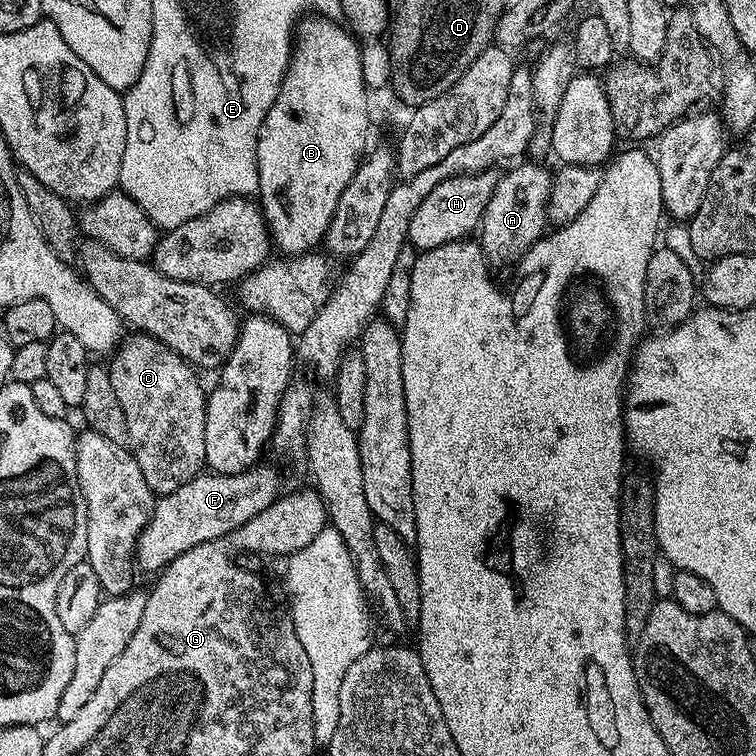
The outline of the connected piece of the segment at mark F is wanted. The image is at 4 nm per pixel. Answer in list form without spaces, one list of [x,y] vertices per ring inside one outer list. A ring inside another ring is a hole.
[[[257,463],[236,476],[201,474],[186,482],[186,486],[178,486],[178,490],[159,497],[136,543],[134,560],[137,567],[157,573],[178,558],[178,554],[202,542],[221,540],[226,534],[240,532],[243,524],[251,525],[254,514],[262,514],[266,506],[282,495],[279,470],[264,463]]]

